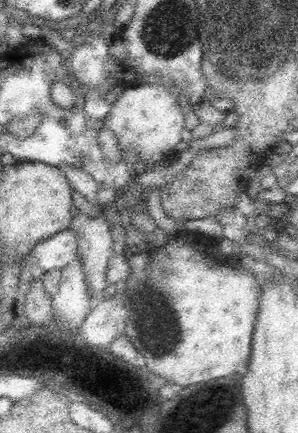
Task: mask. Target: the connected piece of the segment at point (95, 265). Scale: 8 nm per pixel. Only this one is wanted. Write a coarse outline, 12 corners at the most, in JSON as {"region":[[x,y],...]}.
{"region":[[73,208],[77,234],[90,296],[108,286],[114,255],[110,225]]}

